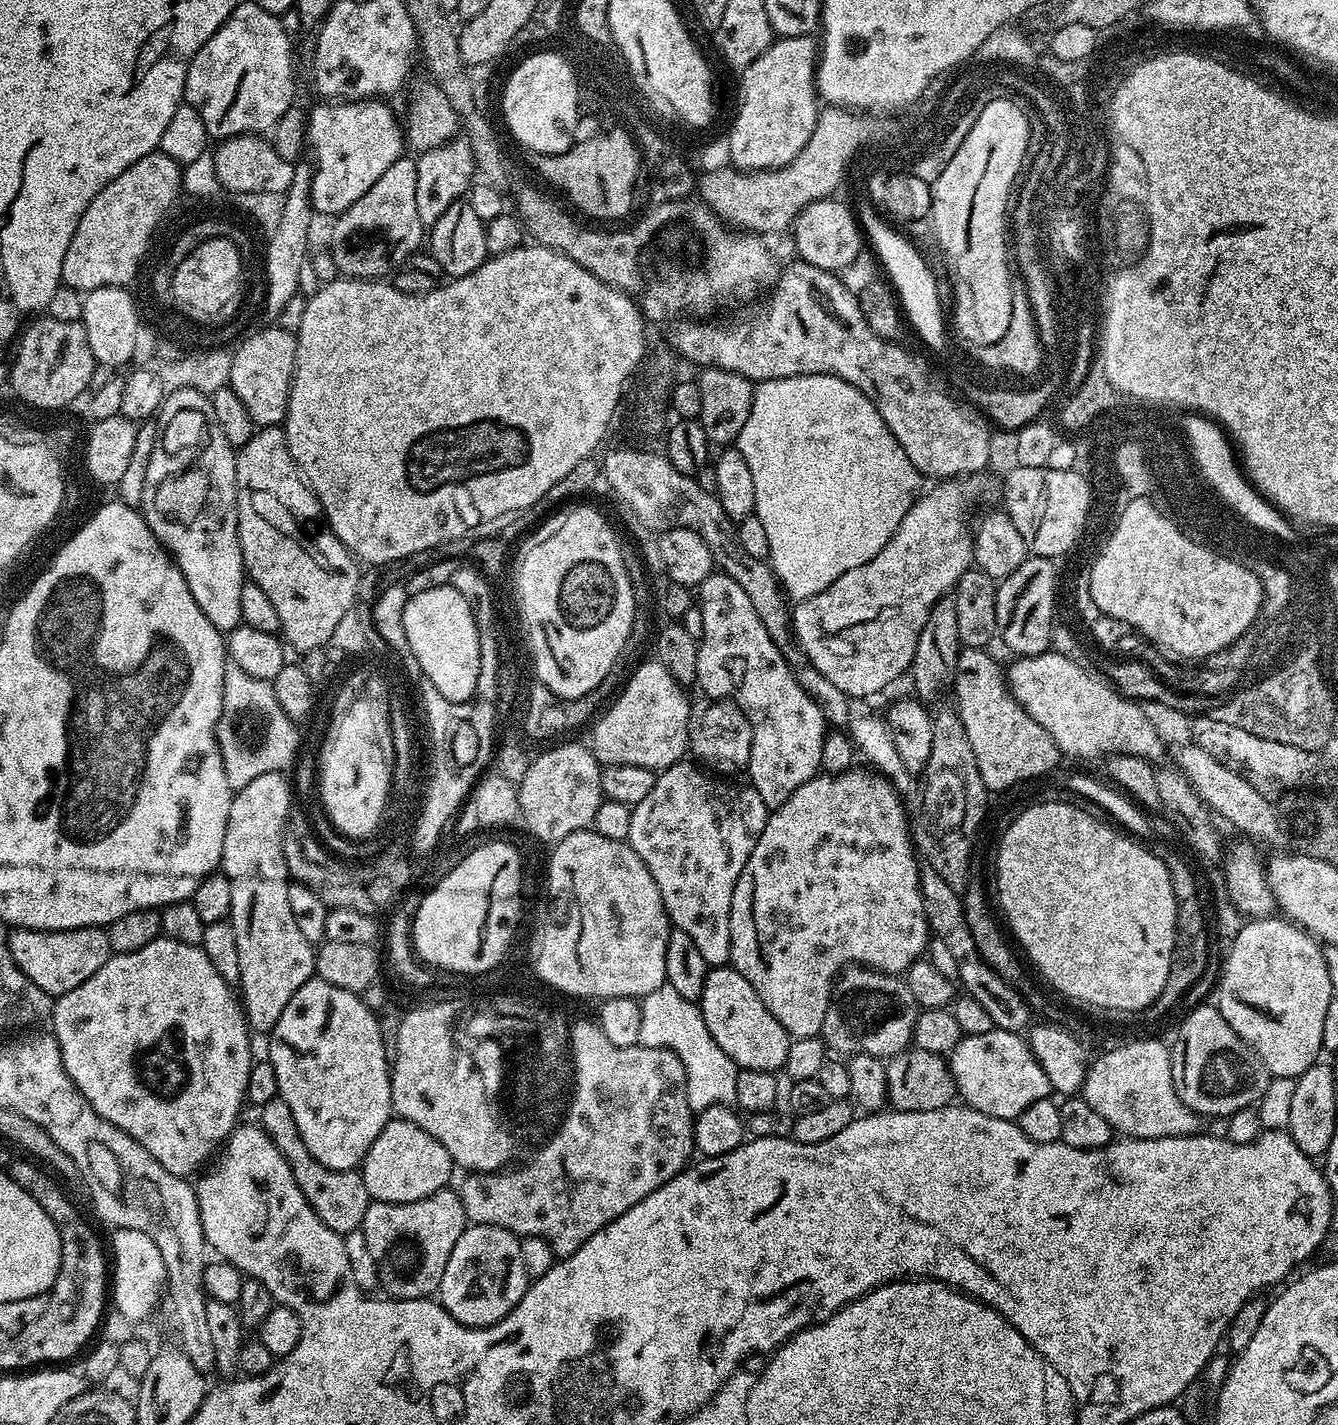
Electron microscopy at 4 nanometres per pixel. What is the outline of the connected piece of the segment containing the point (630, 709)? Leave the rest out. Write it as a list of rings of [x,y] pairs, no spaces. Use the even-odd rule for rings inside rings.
[[[648,658],[645,664],[633,670],[629,680],[627,677],[618,695],[591,725],[590,749],[593,755],[604,766],[617,764],[663,770],[671,764],[681,763],[689,751],[690,711],[688,696],[684,692],[687,691],[673,678],[670,670],[666,670],[666,666],[662,666],[655,658]]]

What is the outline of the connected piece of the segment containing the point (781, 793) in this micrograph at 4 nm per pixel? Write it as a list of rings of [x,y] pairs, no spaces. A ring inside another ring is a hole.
[[[719,570],[713,571],[712,575],[699,584],[699,592],[702,634],[698,638],[696,684],[708,698],[727,698],[743,710],[744,717],[752,728],[750,762],[746,776],[749,776],[747,779],[751,787],[758,790],[764,805],[769,810],[775,810],[787,802],[790,794],[798,790],[798,786],[802,786],[821,771],[820,759],[826,735],[824,715],[822,710],[818,710],[818,706],[814,706],[802,686],[798,686],[792,668],[784,660],[778,646],[774,646],[770,634],[766,634],[766,626],[762,626],[762,618],[758,618],[746,590],[742,590],[742,586],[734,582],[734,578]]]

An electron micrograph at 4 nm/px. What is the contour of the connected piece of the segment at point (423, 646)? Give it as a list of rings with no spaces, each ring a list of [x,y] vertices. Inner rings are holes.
[[[405,612],[406,639],[414,657],[435,689],[450,702],[464,702],[476,695],[480,673],[482,641],[476,625],[476,614],[456,616],[456,612]]]

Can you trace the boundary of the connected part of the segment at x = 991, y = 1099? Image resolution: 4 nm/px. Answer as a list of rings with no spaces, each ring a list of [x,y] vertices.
[[[993,1027],[986,1034],[961,1035],[958,1046],[947,1057],[948,1066],[952,1069],[952,1082],[965,1105],[978,1110],[987,1116],[1015,1121],[1026,1110],[1026,1106],[1034,1106],[1034,1102],[1049,1099],[1052,1087],[1046,1078],[1046,1070],[1038,1066],[1034,1054],[1028,1049],[1028,1041],[1019,1032],[1007,1032]]]

